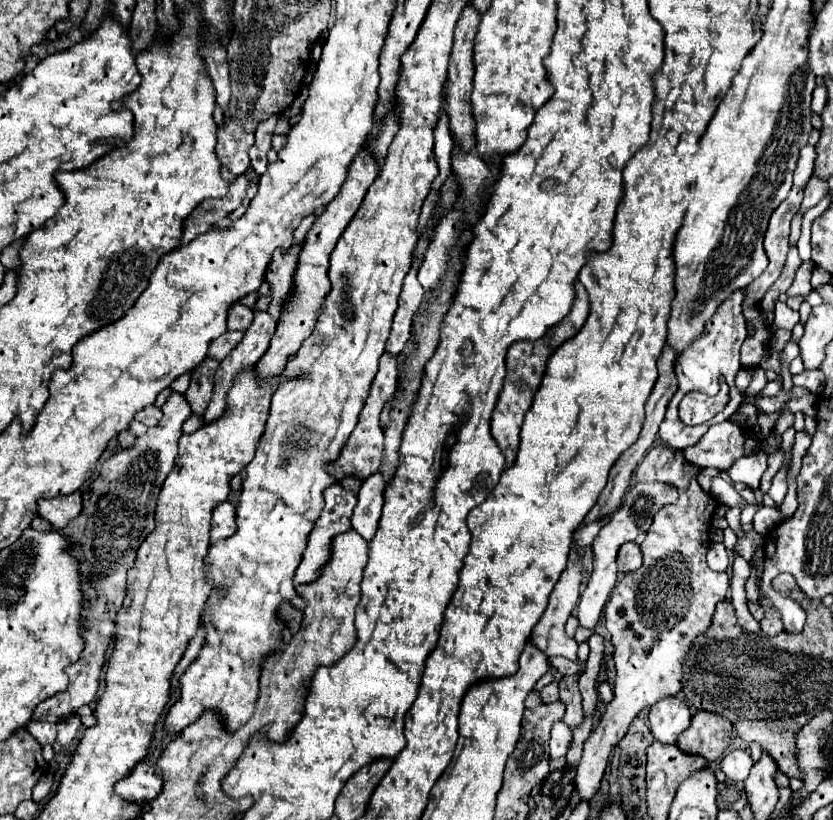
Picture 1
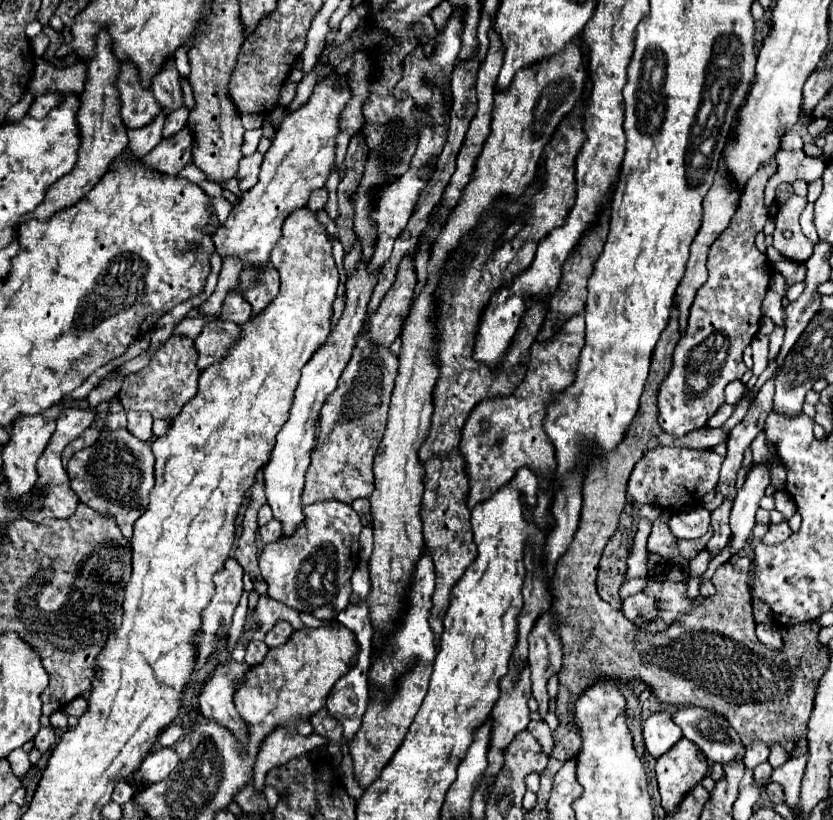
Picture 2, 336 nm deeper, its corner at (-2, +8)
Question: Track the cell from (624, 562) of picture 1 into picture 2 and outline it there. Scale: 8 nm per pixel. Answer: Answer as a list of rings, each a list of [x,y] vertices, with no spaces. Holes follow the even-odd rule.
[[[656,520],[652,524],[652,532],[648,536],[648,550],[654,554],[660,554],[664,560],[678,556],[676,538],[672,536],[672,532],[664,520]]]

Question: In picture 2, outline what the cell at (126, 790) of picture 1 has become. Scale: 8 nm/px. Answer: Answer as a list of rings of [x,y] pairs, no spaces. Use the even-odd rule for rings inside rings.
[[[160,748],[152,754],[148,754],[148,758],[142,762],[140,766],[140,776],[144,782],[152,784],[152,782],[160,782],[164,780],[174,768],[178,766],[178,756],[172,748]]]

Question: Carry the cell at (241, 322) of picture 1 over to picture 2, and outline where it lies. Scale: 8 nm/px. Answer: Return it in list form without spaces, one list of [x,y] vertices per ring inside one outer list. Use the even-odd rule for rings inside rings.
[[[228,294],[224,304],[222,304],[222,312],[220,312],[220,318],[228,320],[228,322],[234,322],[234,324],[244,324],[248,322],[248,318],[252,318],[252,306],[244,300],[242,294]]]

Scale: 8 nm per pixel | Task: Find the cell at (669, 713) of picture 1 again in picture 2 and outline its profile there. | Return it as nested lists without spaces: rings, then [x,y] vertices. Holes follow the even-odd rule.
[[[656,712],[656,714],[652,714],[644,722],[642,734],[644,734],[646,750],[654,758],[666,754],[682,738],[680,726],[672,720],[672,714],[668,714],[668,712]]]

